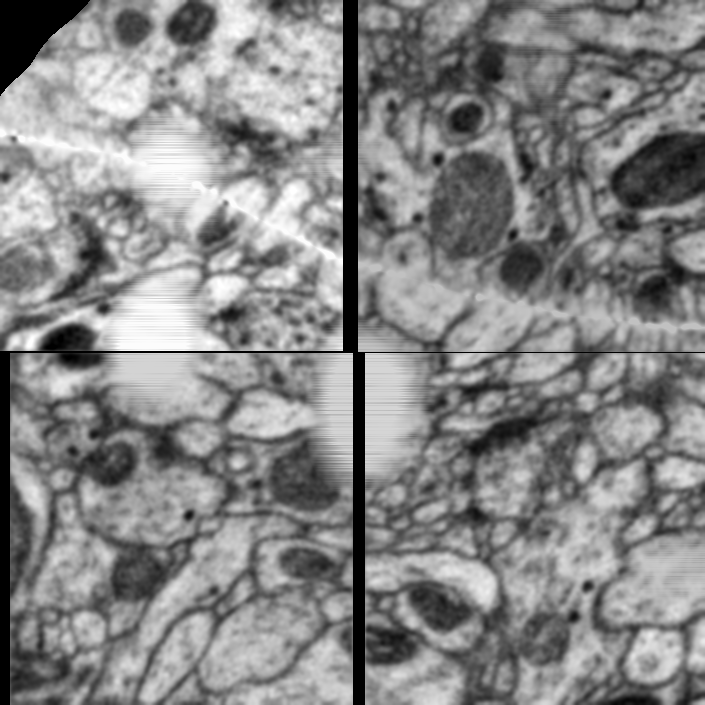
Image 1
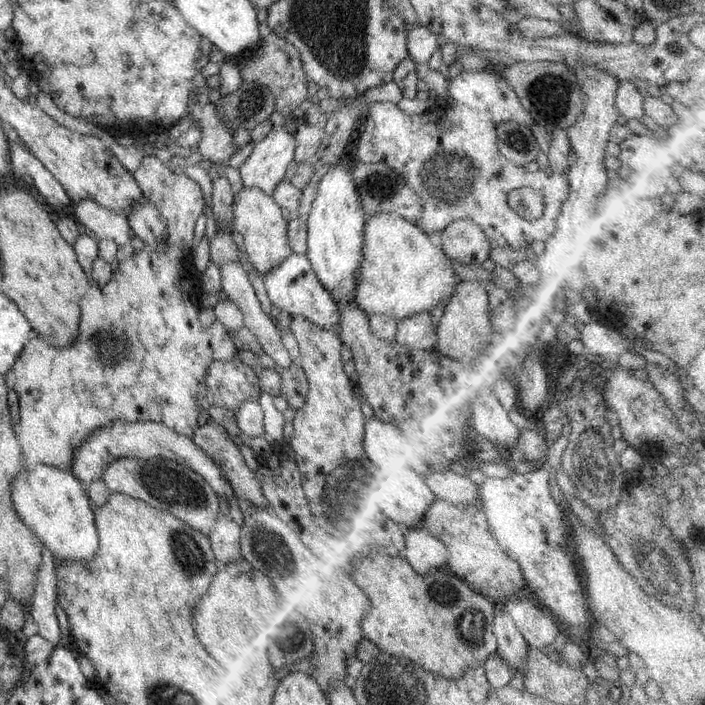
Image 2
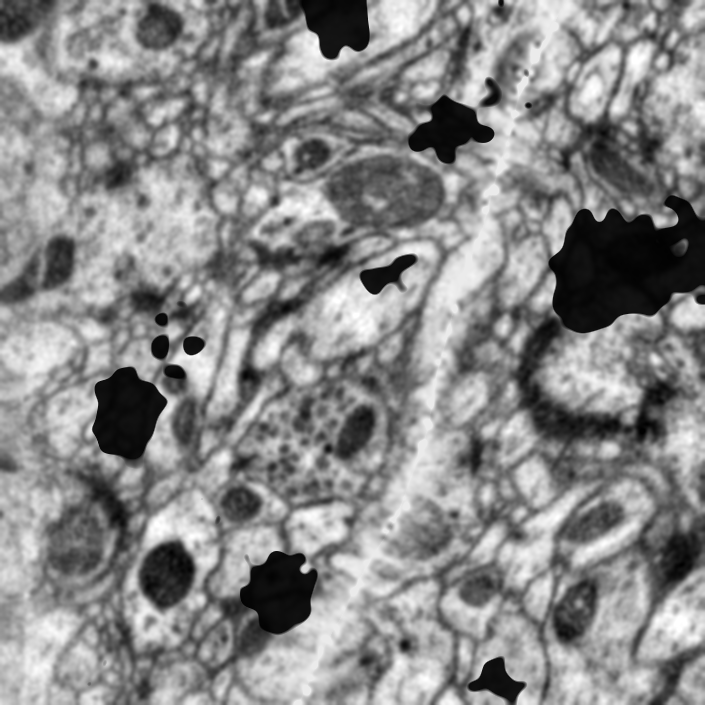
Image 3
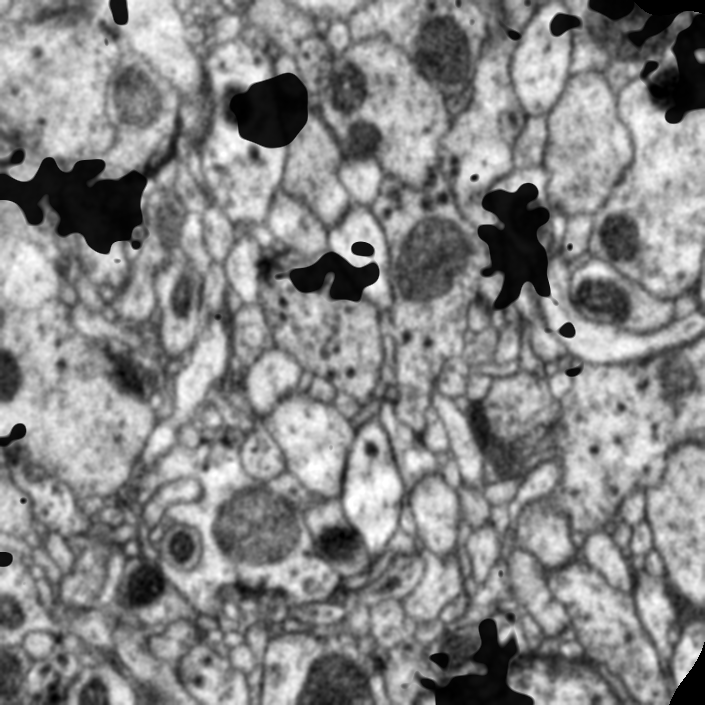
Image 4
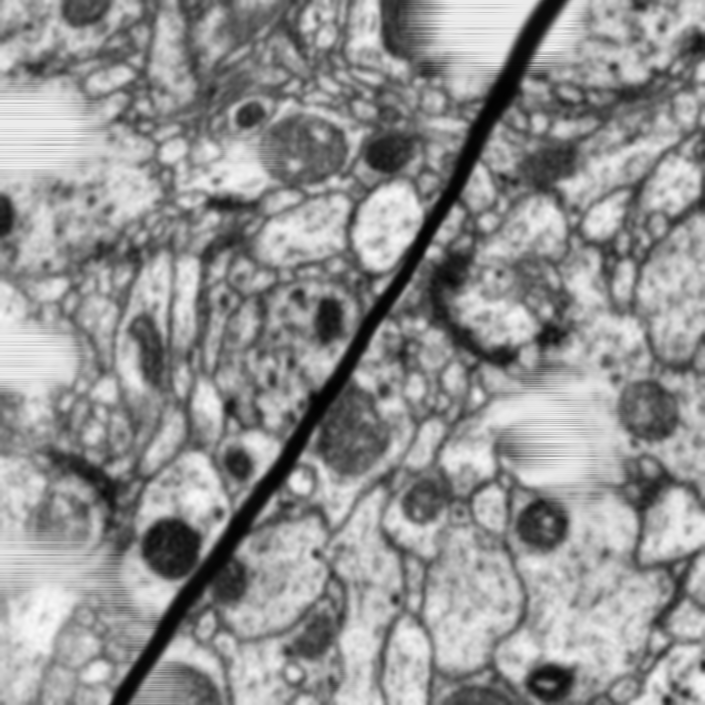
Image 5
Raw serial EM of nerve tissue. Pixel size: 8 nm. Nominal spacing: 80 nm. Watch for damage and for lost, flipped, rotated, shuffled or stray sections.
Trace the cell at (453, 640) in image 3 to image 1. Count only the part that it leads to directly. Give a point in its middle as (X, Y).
(221, 556)

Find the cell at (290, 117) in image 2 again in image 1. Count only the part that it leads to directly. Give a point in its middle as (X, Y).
(594, 255)

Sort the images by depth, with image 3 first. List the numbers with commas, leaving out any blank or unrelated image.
3, 5, 1, 4, 2

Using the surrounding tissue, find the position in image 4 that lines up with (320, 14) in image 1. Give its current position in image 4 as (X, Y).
(43, 482)

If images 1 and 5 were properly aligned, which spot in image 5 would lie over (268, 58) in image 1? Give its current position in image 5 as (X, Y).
(79, 186)

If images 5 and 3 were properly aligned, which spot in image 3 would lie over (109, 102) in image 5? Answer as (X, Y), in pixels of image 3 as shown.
(172, 131)

